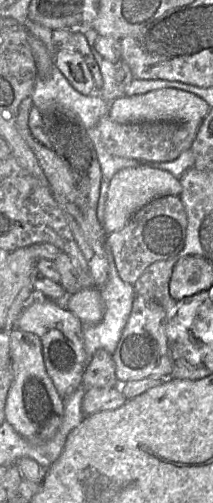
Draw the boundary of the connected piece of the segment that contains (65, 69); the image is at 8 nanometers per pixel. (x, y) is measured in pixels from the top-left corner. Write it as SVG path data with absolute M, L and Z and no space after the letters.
M77 50L57 51L54 56L54 64L76 91L84 96L95 92L91 71Z

